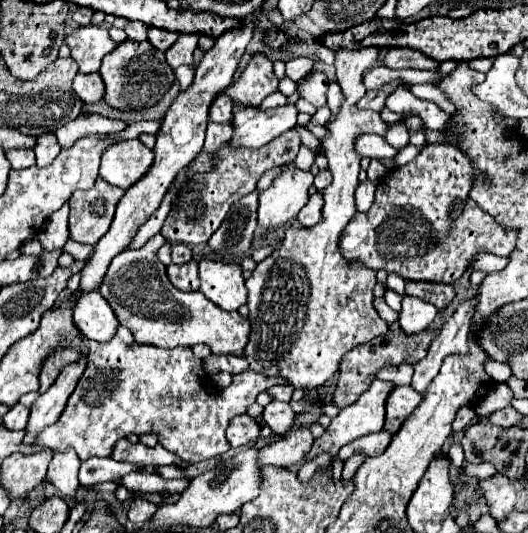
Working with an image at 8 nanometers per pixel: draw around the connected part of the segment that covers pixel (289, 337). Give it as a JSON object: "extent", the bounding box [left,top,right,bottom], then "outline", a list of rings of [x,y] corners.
{"extent":[203,47,387,389],"outline":[[[365,47],[365,51],[337,51],[335,53],[335,69],[337,69],[337,83],[343,93],[343,103],[339,107],[339,113],[333,121],[329,121],[327,135],[323,137],[323,155],[329,161],[329,171],[333,175],[333,183],[321,191],[325,205],[323,205],[323,221],[315,227],[289,227],[285,231],[283,247],[275,251],[265,261],[257,263],[255,271],[247,279],[247,291],[249,291],[249,321],[251,321],[251,337],[245,347],[245,357],[233,357],[233,355],[209,355],[203,359],[205,371],[209,375],[215,375],[219,371],[227,373],[241,373],[245,369],[257,371],[257,373],[269,373],[269,375],[281,375],[289,379],[289,385],[295,389],[317,389],[325,385],[337,371],[343,355],[351,351],[357,345],[363,345],[371,341],[373,337],[387,333],[387,323],[377,315],[373,309],[373,287],[377,283],[375,273],[369,269],[357,267],[357,263],[345,261],[345,257],[339,253],[339,237],[345,229],[345,225],[355,217],[355,187],[359,185],[359,155],[355,151],[357,137],[365,133],[385,133],[387,125],[381,121],[377,111],[363,111],[357,109],[357,101],[365,95],[363,85],[363,73],[371,69],[379,57],[381,49],[377,47]]]}

